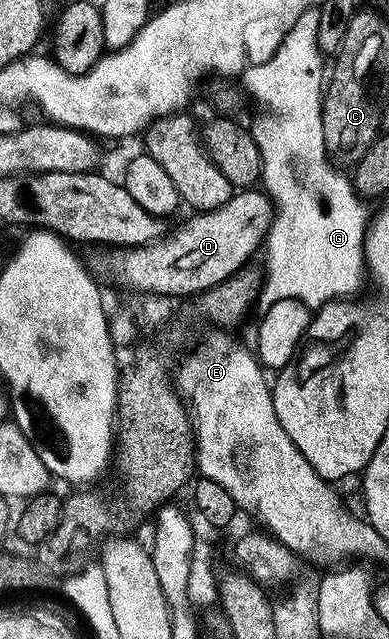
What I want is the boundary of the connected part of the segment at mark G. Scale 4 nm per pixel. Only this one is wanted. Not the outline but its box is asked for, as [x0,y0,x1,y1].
[240,27,370,311]

